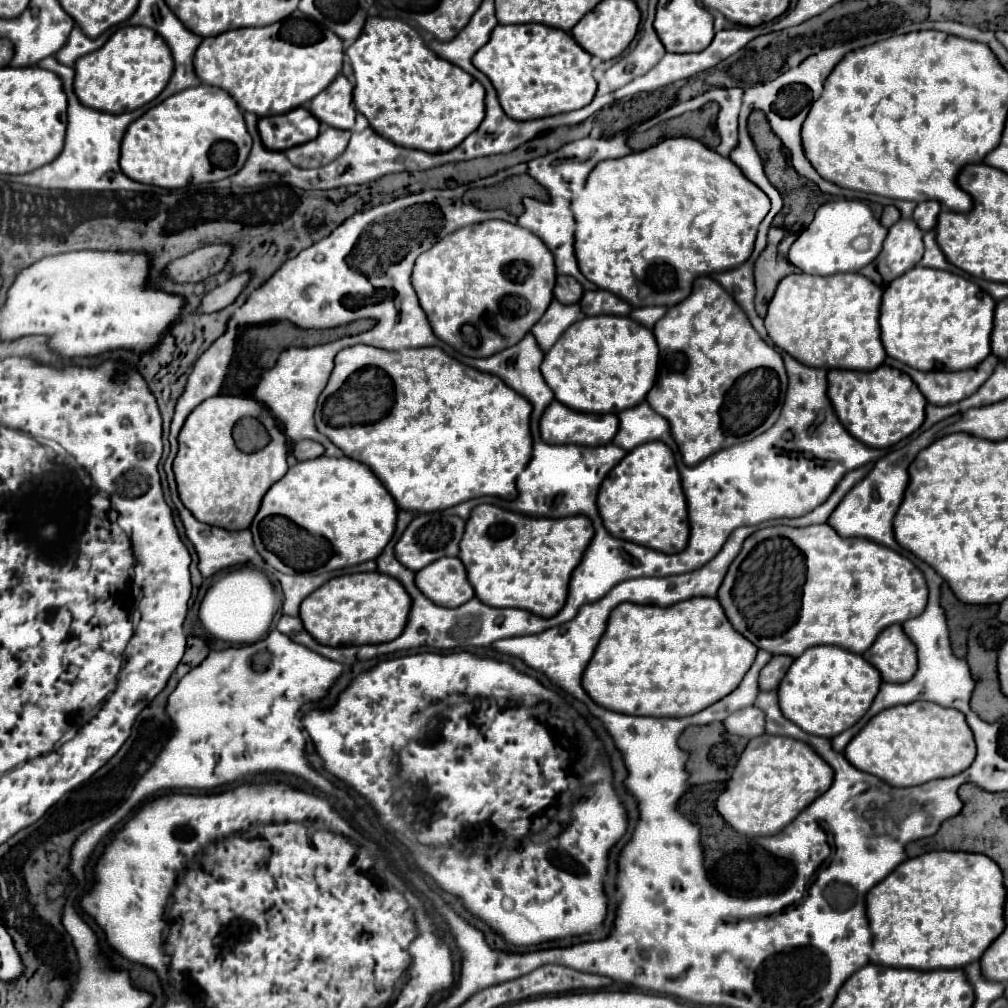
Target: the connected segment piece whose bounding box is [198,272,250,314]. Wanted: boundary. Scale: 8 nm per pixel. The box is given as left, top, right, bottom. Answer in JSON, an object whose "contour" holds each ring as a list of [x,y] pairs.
{"contour":[[[244,272],[244,274],[228,278],[224,284],[206,292],[200,306],[198,306],[198,314],[210,314],[210,312],[230,306],[236,300],[236,296],[242,292],[242,288],[248,284],[248,278],[250,278],[250,274]]]}

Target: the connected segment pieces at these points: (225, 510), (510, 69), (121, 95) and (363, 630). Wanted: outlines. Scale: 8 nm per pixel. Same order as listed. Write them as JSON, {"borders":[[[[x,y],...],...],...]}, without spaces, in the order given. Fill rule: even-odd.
{"borders":[[[[212,396],[186,418],[180,430],[178,454],[174,458],[178,494],[194,518],[204,524],[224,530],[246,530],[260,508],[262,496],[286,470],[286,438],[266,406],[252,398]],[[242,416],[258,418],[268,430],[270,444],[264,450],[247,454],[236,447],[232,432]]],[[[498,24],[490,32],[490,40],[474,54],[472,64],[490,78],[492,86],[498,92],[504,112],[514,120],[534,120],[538,116],[554,116],[562,112],[572,112],[584,108],[592,102],[596,94],[596,80],[592,78],[590,54],[578,46],[570,32],[542,26],[542,24],[518,24],[504,26]]],[[[124,26],[112,34],[102,50],[82,56],[74,70],[74,92],[84,106],[100,112],[124,114],[152,102],[166,88],[174,64],[170,48],[162,36],[154,34],[150,28]]],[[[382,572],[336,576],[300,604],[300,620],[306,632],[326,646],[390,642],[402,634],[408,614],[410,596],[396,578]]]]}

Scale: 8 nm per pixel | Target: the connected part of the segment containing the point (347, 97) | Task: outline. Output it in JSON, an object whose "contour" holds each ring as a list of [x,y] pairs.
{"contour":[[[340,74],[324,92],[320,92],[310,102],[310,112],[324,124],[340,130],[350,130],[354,126],[356,110],[352,106],[352,84],[344,74]]]}

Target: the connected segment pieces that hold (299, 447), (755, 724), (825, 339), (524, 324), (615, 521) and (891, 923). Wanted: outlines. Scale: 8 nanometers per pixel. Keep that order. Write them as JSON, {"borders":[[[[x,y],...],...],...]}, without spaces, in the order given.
{"borders":[[[[302,440],[298,444],[294,444],[292,454],[296,456],[296,460],[312,460],[324,454],[324,446],[314,442],[314,440]]],[[[756,706],[742,708],[724,720],[724,728],[728,734],[756,738],[764,734],[764,714]]],[[[790,274],[778,284],[764,324],[770,340],[806,366],[874,370],[886,358],[878,326],[880,300],[882,288],[862,274]]],[[[486,220],[448,234],[430,250],[422,252],[412,270],[412,286],[434,334],[460,354],[472,358],[496,354],[498,350],[514,346],[514,342],[522,340],[552,302],[554,280],[556,270],[552,252],[536,234],[504,220]]],[[[646,442],[630,450],[606,476],[598,492],[598,512],[604,528],[620,538],[664,554],[678,554],[688,542],[686,498],[674,454],[664,442]]],[[[940,850],[904,860],[866,894],[866,916],[874,934],[872,952],[868,958],[872,964],[890,968],[964,968],[970,962],[980,960],[984,950],[1006,928],[1004,900],[1006,886],[1002,882],[1002,870],[994,860],[982,854]]]]}

